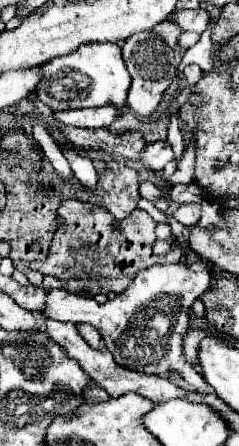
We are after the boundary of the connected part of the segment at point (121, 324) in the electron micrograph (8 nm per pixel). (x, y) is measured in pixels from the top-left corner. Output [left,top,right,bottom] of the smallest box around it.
[42,262,210,394]

